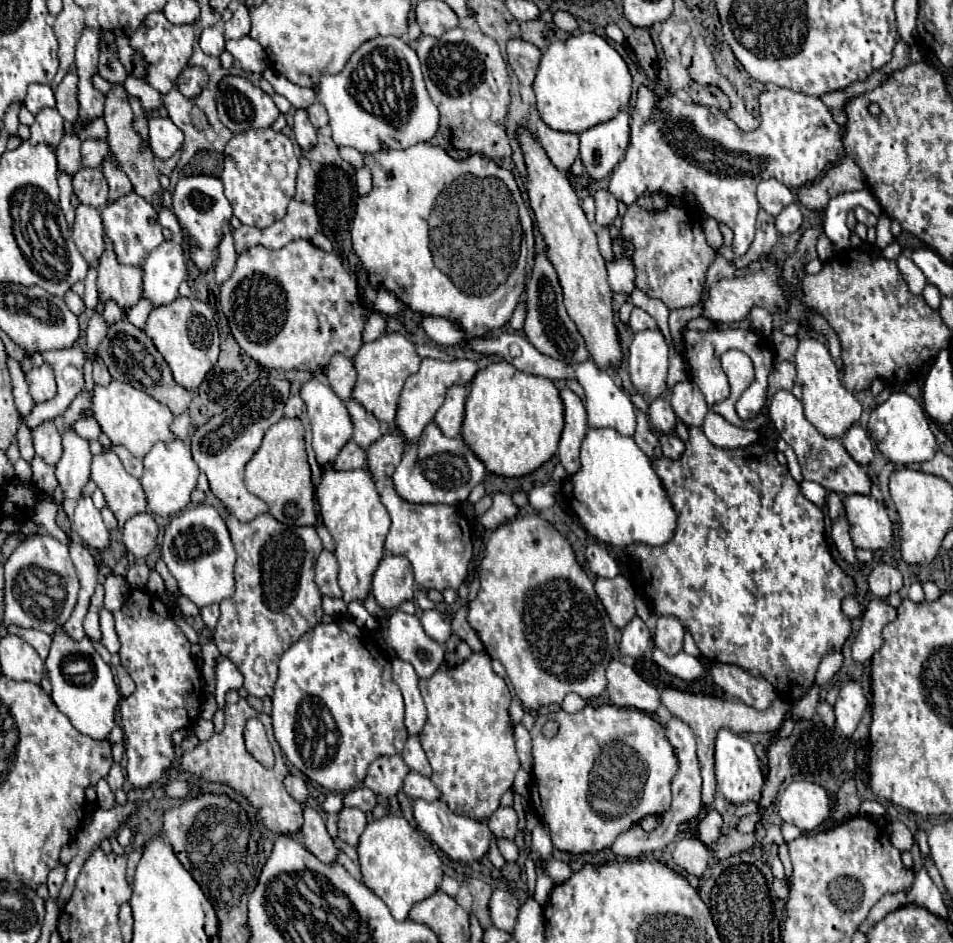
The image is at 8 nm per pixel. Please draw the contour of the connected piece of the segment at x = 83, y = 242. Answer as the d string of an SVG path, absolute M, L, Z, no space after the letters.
M78 205L76 221L72 227L72 239L78 251L88 261L88 265L98 265L98 259L104 251L102 235L104 235L104 229L102 229L100 211L90 205Z

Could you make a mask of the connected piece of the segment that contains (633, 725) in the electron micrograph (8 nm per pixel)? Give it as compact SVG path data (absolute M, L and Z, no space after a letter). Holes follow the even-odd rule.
M586 705L574 715L566 711L540 715L530 735L534 755L530 803L550 829L558 851L576 855L598 853L608 849L632 823L670 809L670 781L678 765L664 737L664 727L654 717L616 705ZM548 719L556 719L560 725L558 733L550 739L542 735ZM606 789L612 793L604 795L606 799L600 803L600 793L606 793Z

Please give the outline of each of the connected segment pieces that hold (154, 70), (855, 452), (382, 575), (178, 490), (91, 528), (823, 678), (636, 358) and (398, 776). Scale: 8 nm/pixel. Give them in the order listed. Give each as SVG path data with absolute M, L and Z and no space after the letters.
M156 11L144 19L144 23L136 29L136 33L128 37L128 41L130 41L130 47L142 57L146 65L144 81L156 91L160 91L162 95L166 95L174 87L178 73L188 65L196 37L194 37L194 25L172 25L164 17L164 13Z
M856 423L852 425L840 439L846 447L846 451L852 455L854 461L858 461L860 465L868 465L874 459L874 451L872 451L872 441L868 437L868 433Z
M386 553L372 579L372 595L382 609L396 609L402 601L412 599L414 575L410 561L402 555Z
M174 439L170 443L156 443L144 457L144 475L140 479L148 497L148 509L160 517L172 517L186 509L190 503L190 493L196 489L198 473L198 465L192 459L188 443L180 439Z
M80 497L78 505L74 509L74 515L72 515L72 531L90 549L104 553L110 547L110 533L104 527L102 515L94 507L90 497Z
M842 653L826 655L826 659L822 659L822 663L820 663L820 669L818 669L818 675L816 675L816 683L824 685L826 681L830 681L840 667L842 667Z
M658 329L640 331L630 343L628 371L632 385L648 399L656 399L666 391L668 345Z
M384 755L378 757L370 767L364 779L364 785L382 797L392 797L402 789L404 777L410 773L402 755Z

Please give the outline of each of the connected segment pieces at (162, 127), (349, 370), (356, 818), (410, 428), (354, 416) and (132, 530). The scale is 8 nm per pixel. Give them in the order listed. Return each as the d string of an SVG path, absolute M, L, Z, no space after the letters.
M156 117L148 121L148 141L152 155L164 161L170 159L182 147L184 135L168 117Z
M334 355L334 359L330 361L328 369L326 369L330 387L334 389L334 393L342 399L348 401L352 397L354 385L356 385L356 369L352 359L344 357L344 355Z
M356 807L340 811L338 837L342 841L346 841L348 845L358 845L358 839L360 839L364 829L366 829L366 815L364 815L364 811L360 811Z
M422 359L420 371L416 375L410 375L406 379L406 385L400 395L398 413L396 413L396 425L402 429L406 443L414 443L422 429L432 421L434 413L444 403L446 389L452 385L466 385L474 379L478 371L478 363L472 359L454 359L454 361L438 361L438 359Z
M350 399L348 403L346 403L346 407L348 407L348 413L350 413L350 421L352 421L352 425L354 425L354 435L352 435L352 439L360 445L360 447L370 447L376 439L380 439L382 437L382 431L380 431L380 421L374 417L374 415L370 415L358 401L354 401L354 399Z
M150 513L134 515L122 527L122 541L136 559L144 559L156 547L158 525Z

